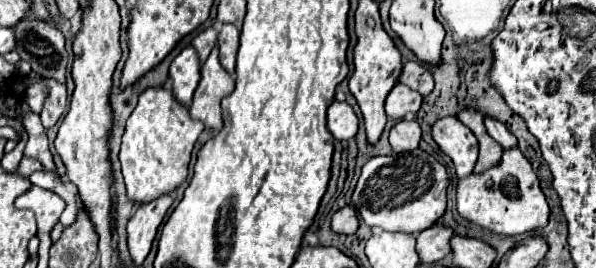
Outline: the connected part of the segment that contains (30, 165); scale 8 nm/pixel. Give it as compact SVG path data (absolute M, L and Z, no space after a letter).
M23 157L21 159L21 165L17 167L17 175L21 175L21 177L25 177L25 179L29 179L35 171L39 171L41 167L39 167L39 161L35 161L35 159L29 159L29 157Z

